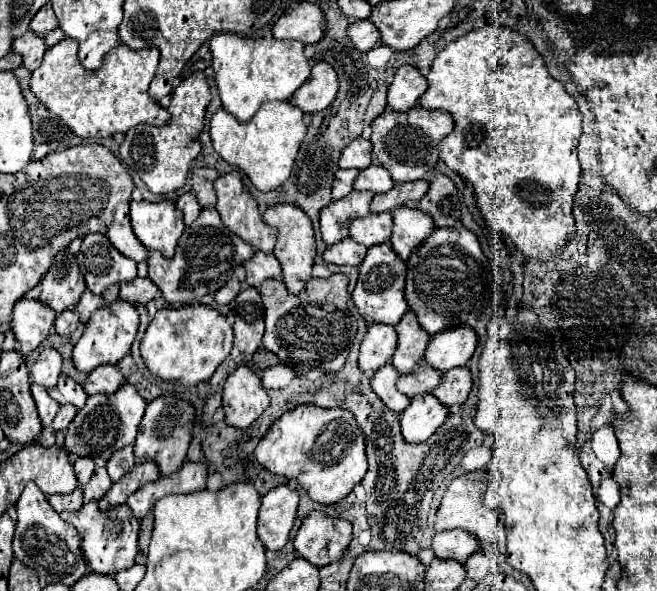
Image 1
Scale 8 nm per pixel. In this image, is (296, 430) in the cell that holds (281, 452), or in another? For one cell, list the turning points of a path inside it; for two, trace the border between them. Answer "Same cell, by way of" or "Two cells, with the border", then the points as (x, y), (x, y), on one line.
Same cell, by way of (277, 451)

